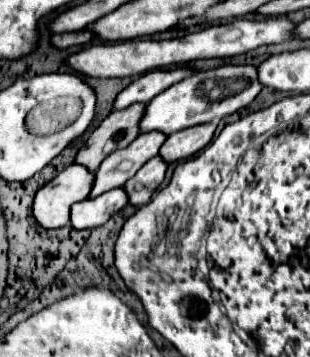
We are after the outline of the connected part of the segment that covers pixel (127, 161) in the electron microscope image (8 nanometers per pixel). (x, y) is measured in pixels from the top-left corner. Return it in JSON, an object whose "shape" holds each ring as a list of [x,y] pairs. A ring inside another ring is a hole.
{"shape":[[[147,132],[139,134],[127,148],[115,150],[101,162],[95,182],[93,182],[93,192],[89,196],[99,196],[111,188],[123,186],[133,174],[153,156],[159,154],[161,144],[167,140],[165,134],[161,132]]]}

